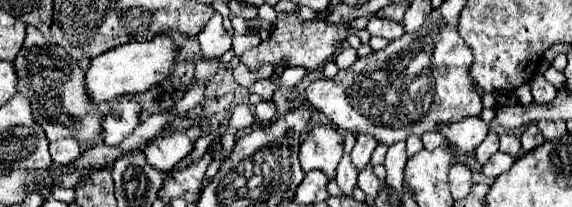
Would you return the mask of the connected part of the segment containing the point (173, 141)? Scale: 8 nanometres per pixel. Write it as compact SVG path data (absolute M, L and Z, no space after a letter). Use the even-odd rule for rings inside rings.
M167 131L157 135L143 147L147 163L157 171L171 171L183 157L193 151L193 143L185 131Z

